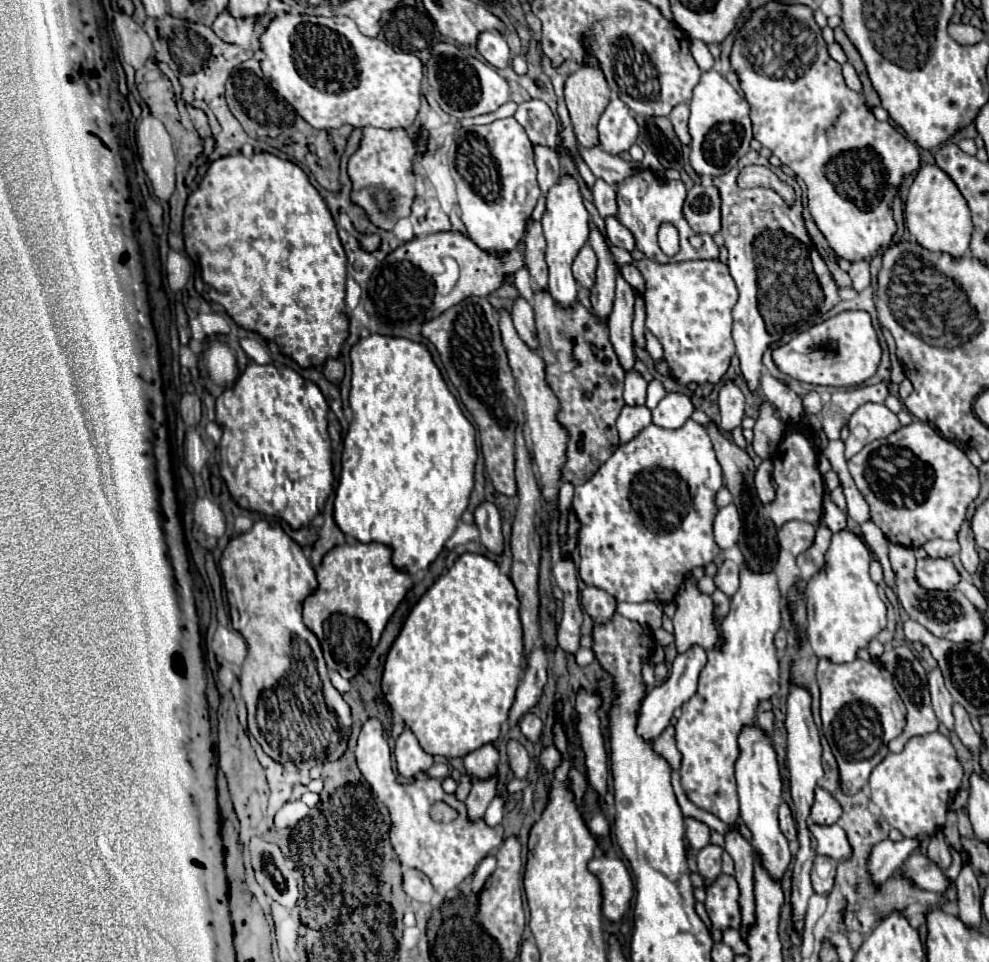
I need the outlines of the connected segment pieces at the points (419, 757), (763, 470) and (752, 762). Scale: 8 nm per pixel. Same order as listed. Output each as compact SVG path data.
M408 727L396 739L394 757L396 757L396 769L398 769L398 773L402 777L408 777L408 779L410 777L418 777L418 775L426 775L426 771L434 763L432 755L424 753L424 749L418 745L416 735Z
M764 459L756 471L756 491L758 491L758 497L764 505L772 503L774 501L774 495L776 495L776 483L772 479L772 461L770 459Z
M754 723L742 727L738 735L740 755L736 761L736 781L738 781L738 799L740 799L740 819L752 831L754 851L758 853L762 865L774 879L782 879L792 855L788 849L788 839L778 827L778 805L782 803L782 777L776 759L772 739Z

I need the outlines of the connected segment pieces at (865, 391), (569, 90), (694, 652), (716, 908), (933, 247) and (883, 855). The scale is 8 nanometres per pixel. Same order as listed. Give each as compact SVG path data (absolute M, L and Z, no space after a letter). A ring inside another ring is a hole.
M876 383L876 385L864 385L858 389L842 389L836 391L832 395L832 399L822 407L820 411L820 419L822 419L822 431L828 435L828 439L840 439L840 429L844 423L848 423L848 419L852 417L852 413L868 403L884 403L884 399L888 397L888 387L886 383Z
M588 55L584 67L574 71L566 79L564 99L566 99L566 105L568 105L570 117L572 117L572 125L574 125L578 143L582 147L596 147L598 145L598 129L596 129L596 125L598 125L598 119L600 119L602 111L606 109L606 105L610 101L610 89L608 89L608 83L606 83L606 79L604 79L602 71L598 69L598 63L594 61L592 55Z
M690 647L690 651L684 651L680 655L676 655L674 663L672 663L672 671L668 675L668 679L660 685L656 685L644 699L640 715L638 715L638 733L644 739L654 741L670 723L672 713L676 707L680 707L682 703L686 703L686 699L690 699L698 687L698 675L702 673L702 667L706 665L706 651L702 647Z
M692 872L690 878L694 888L706 891L704 905L712 921L712 927L718 931L726 931L730 927L740 931L742 927L742 915L740 915L740 903L738 903L740 891L734 875L720 873L712 883L706 883L698 872Z
M922 165L918 169L904 203L904 217L908 231L916 237L922 247L930 251L950 253L956 259L968 253L968 243L972 235L968 203L958 191L956 183L938 165Z
M902 837L900 841L886 839L874 845L868 861L868 871L874 883L884 883L918 847L920 847L920 839L914 837Z

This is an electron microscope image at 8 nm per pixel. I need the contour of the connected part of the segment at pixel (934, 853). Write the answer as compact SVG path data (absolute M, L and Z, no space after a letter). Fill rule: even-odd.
M936 831L936 833L930 837L928 857L930 857L932 861L936 861L942 869L948 869L948 867L950 867L950 851L948 851L948 847L946 847L946 841L944 841L942 831Z

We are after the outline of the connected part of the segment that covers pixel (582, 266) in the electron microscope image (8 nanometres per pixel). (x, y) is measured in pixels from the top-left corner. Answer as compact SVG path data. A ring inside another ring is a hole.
M586 243L582 249L580 249L580 253L578 253L578 257L576 257L576 261L574 261L574 265L572 265L572 269L574 269L574 279L582 285L582 287L586 287L586 289L592 289L592 285L594 285L594 281L596 281L596 255L594 255L594 251L592 251L592 247Z

